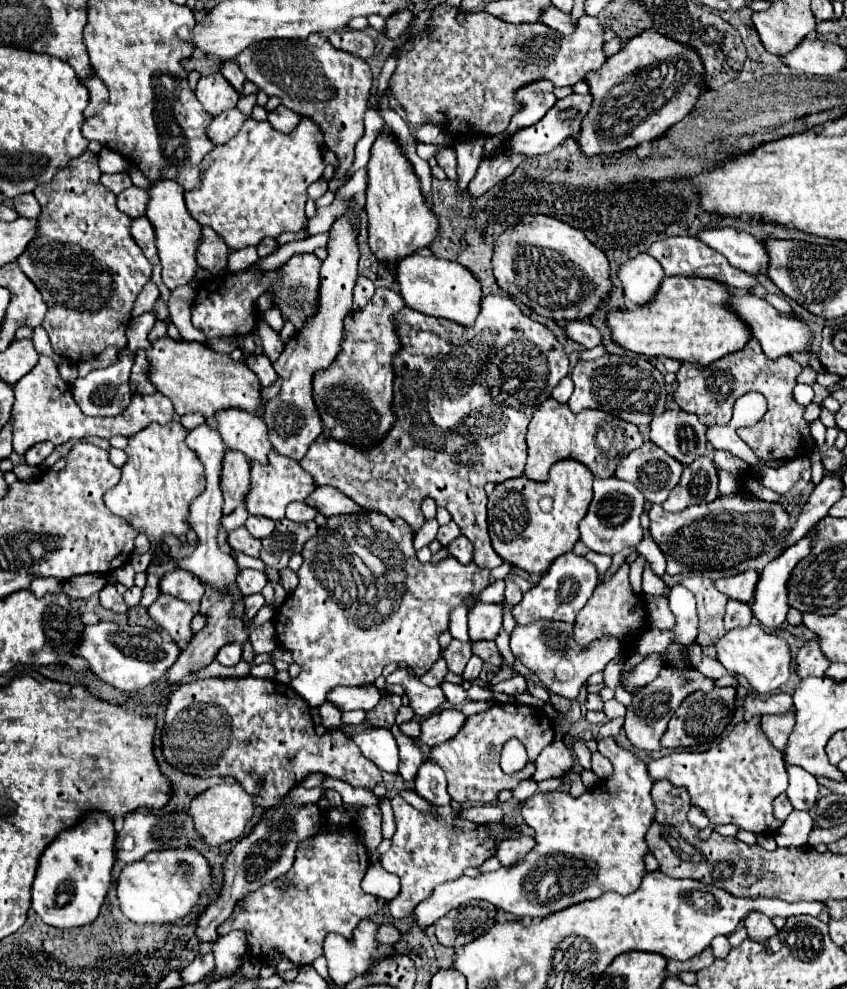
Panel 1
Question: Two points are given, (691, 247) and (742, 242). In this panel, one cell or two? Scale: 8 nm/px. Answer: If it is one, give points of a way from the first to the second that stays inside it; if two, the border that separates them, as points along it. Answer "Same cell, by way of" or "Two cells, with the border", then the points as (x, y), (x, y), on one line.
Two cells, with the border (696, 236), (705, 245), (724, 255), (729, 260), (729, 263), (737, 269), (751, 273), (752, 276), (758, 276)

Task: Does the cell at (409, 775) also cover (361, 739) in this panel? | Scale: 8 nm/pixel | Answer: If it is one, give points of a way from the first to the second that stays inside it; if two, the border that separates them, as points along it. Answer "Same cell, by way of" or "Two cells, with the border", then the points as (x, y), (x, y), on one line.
Two cells, with the border (391, 730), (391, 733), (393, 734), (393, 737), (395, 737), (395, 741), (397, 742), (397, 747), (399, 750), (399, 774)

